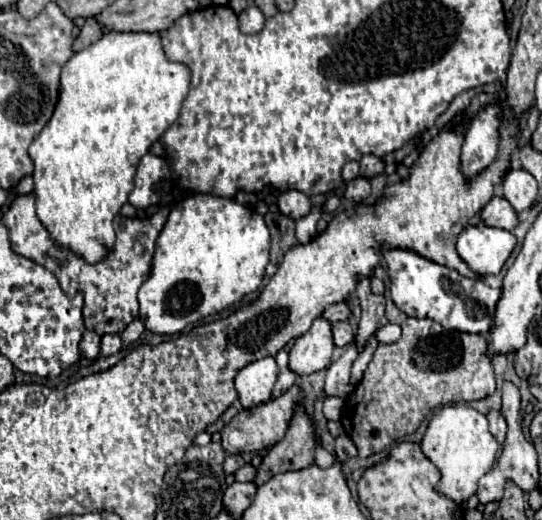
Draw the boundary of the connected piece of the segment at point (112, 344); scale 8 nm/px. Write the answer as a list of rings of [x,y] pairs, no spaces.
[[[118,334],[102,336],[102,356],[112,356],[122,348],[122,338]]]

